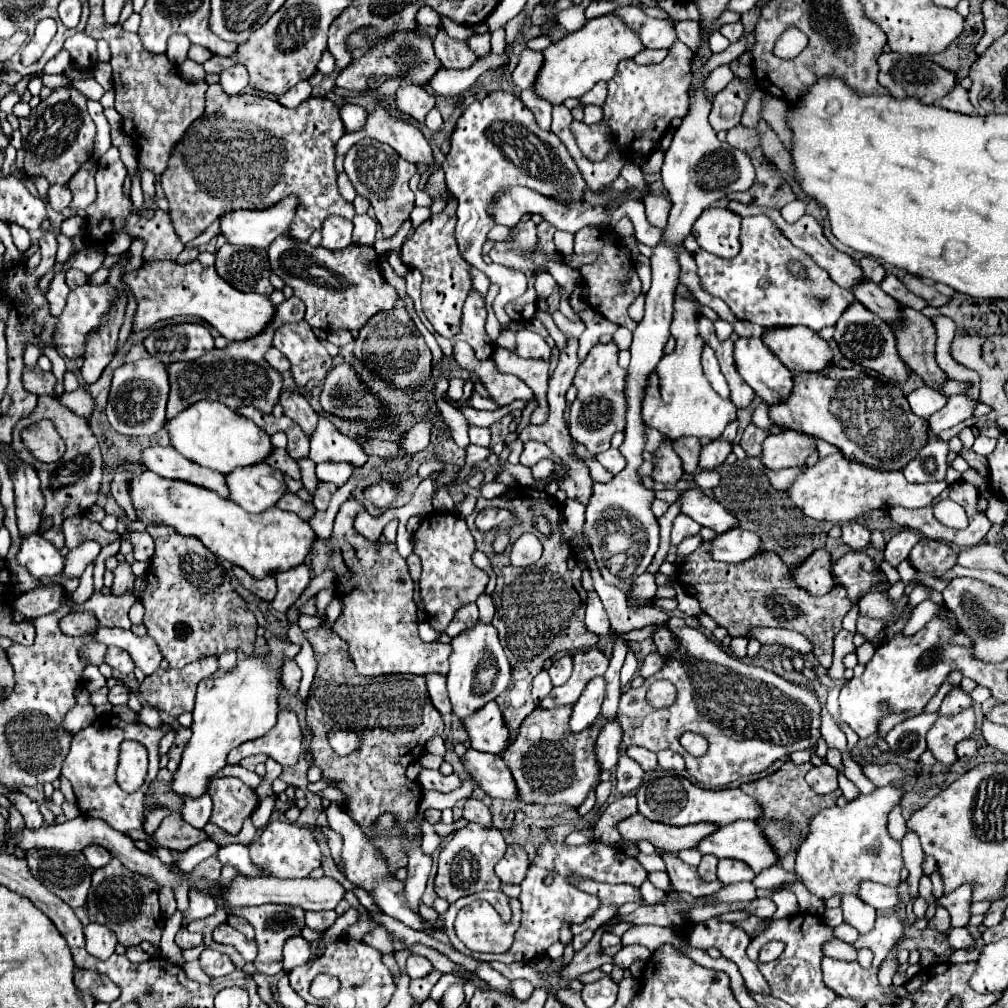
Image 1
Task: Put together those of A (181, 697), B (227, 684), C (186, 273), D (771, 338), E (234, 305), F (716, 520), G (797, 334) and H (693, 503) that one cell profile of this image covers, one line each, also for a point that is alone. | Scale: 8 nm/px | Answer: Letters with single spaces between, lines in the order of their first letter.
A
B
C E
D G
F H

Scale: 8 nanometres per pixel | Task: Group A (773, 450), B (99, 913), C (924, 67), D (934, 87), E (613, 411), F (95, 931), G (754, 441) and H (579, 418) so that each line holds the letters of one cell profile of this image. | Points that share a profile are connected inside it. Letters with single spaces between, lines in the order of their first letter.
A
B
C D
E H
F
G

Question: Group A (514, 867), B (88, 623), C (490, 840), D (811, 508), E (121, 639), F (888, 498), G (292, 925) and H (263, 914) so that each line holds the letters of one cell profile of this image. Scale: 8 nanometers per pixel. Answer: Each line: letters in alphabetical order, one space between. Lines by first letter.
A
B
C
D F
E
G H

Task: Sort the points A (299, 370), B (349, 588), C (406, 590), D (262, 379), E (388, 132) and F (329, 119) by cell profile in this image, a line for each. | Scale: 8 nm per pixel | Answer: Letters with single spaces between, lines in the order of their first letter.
A
B C
D
E
F

